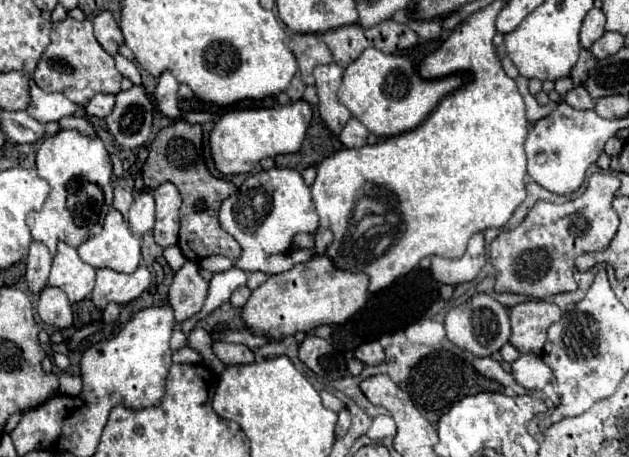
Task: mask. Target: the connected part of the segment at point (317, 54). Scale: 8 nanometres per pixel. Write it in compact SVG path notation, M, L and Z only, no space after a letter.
M294 34L288 36L286 40L288 48L294 52L298 66L300 66L300 78L306 86L314 86L314 76L312 70L320 64L330 64L332 62L332 54L328 50L328 46L322 42L320 36L312 36L312 34Z

